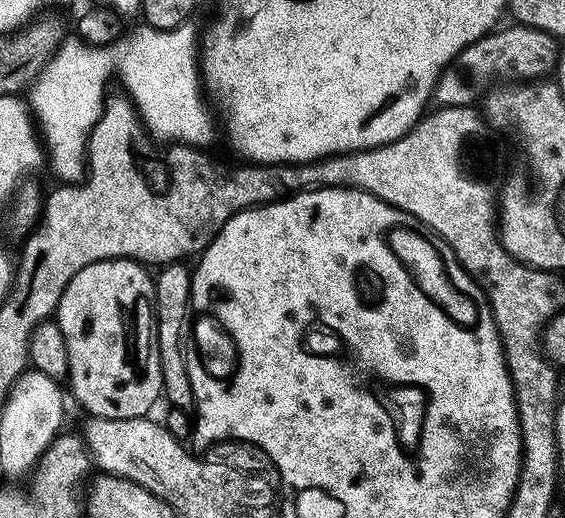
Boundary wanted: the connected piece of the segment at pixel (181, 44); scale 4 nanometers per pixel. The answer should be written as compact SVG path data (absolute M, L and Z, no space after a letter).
M188 20L184 22L182 26L175 27L172 30L155 30L153 27L146 24L140 25L140 30L135 30L131 35L120 37L118 41L115 41L111 45L107 46L93 46L87 42L82 42L78 37L68 37L64 41L63 45L59 47L59 51L54 54L47 66L39 73L35 78L35 83L29 91L29 109L35 119L35 125L37 127L37 133L43 143L45 151L45 162L53 173L59 177L58 181L63 184L74 184L84 177L85 174L85 159L87 156L87 141L89 136L93 132L93 128L97 124L97 120L101 116L103 107L105 105L105 99L108 97L109 91L107 91L107 81L116 74L119 77L119 82L124 86L126 97L130 98L131 102L135 105L135 111L139 113L139 118L142 120L146 133L150 135L152 139L158 140L160 143L167 144L186 144L194 146L196 148L207 148L207 145L215 138L215 122L211 119L211 114L207 111L207 106L203 103L205 99L205 90L201 85L201 34L195 31L194 21Z

